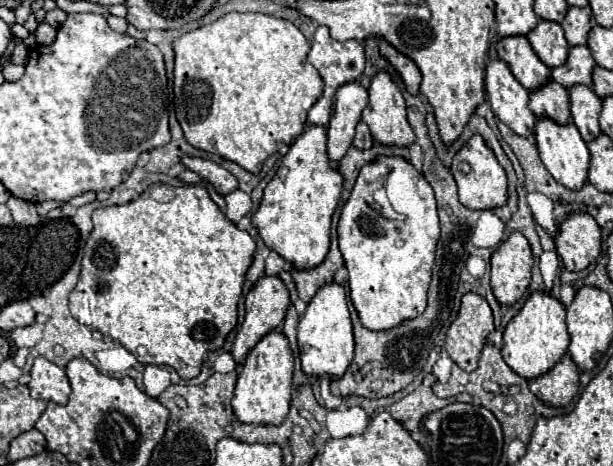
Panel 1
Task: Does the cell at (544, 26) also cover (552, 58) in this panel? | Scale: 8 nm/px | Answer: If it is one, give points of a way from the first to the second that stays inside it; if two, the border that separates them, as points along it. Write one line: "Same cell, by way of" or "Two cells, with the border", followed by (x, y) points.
Same cell, by way of (546, 56)

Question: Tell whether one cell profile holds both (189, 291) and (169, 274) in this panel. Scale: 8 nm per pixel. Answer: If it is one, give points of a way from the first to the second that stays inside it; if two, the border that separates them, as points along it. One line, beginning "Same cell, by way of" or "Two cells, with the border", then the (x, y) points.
Same cell, by way of (181, 280)

